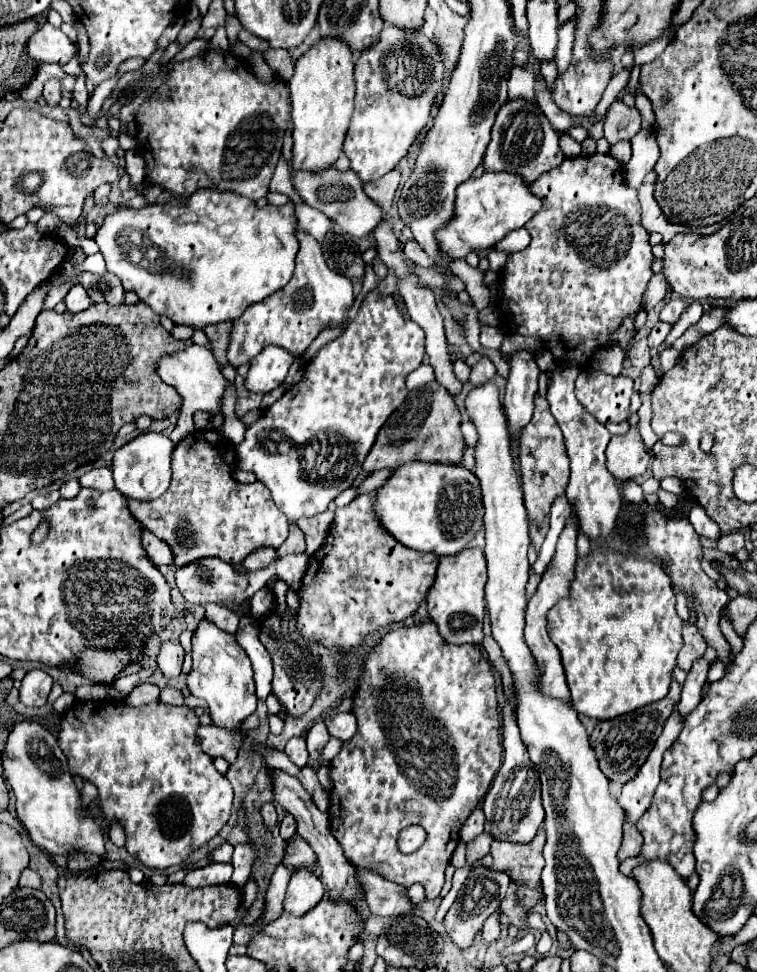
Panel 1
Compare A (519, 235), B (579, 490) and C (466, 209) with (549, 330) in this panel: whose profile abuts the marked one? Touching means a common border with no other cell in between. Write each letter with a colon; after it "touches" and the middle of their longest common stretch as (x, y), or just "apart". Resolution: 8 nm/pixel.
A: touches (527, 244)
B: touches (570, 366)
C: touches (539, 199)

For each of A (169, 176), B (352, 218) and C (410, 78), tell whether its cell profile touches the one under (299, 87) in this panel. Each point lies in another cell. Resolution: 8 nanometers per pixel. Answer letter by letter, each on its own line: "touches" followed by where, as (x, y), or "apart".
A: touches (289, 100)
B: touches (312, 171)
C: touches (354, 104)

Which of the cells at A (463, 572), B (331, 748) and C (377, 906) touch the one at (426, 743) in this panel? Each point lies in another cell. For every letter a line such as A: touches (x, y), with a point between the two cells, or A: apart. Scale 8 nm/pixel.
A: touches (445, 639)
B: touches (337, 753)
C: touches (381, 876)

